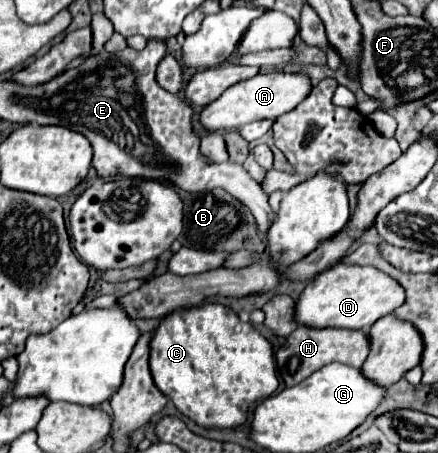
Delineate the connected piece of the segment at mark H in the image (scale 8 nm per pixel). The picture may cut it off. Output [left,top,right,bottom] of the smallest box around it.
[277,326,369,386]

